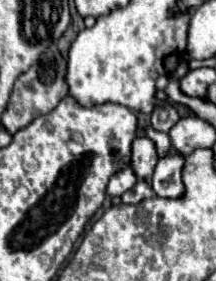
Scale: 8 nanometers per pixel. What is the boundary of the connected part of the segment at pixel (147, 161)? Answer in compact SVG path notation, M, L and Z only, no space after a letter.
M137 137L133 141L133 157L131 157L131 167L133 167L133 173L137 175L137 179L149 183L157 161L159 161L159 157L157 157L153 141L147 137Z

